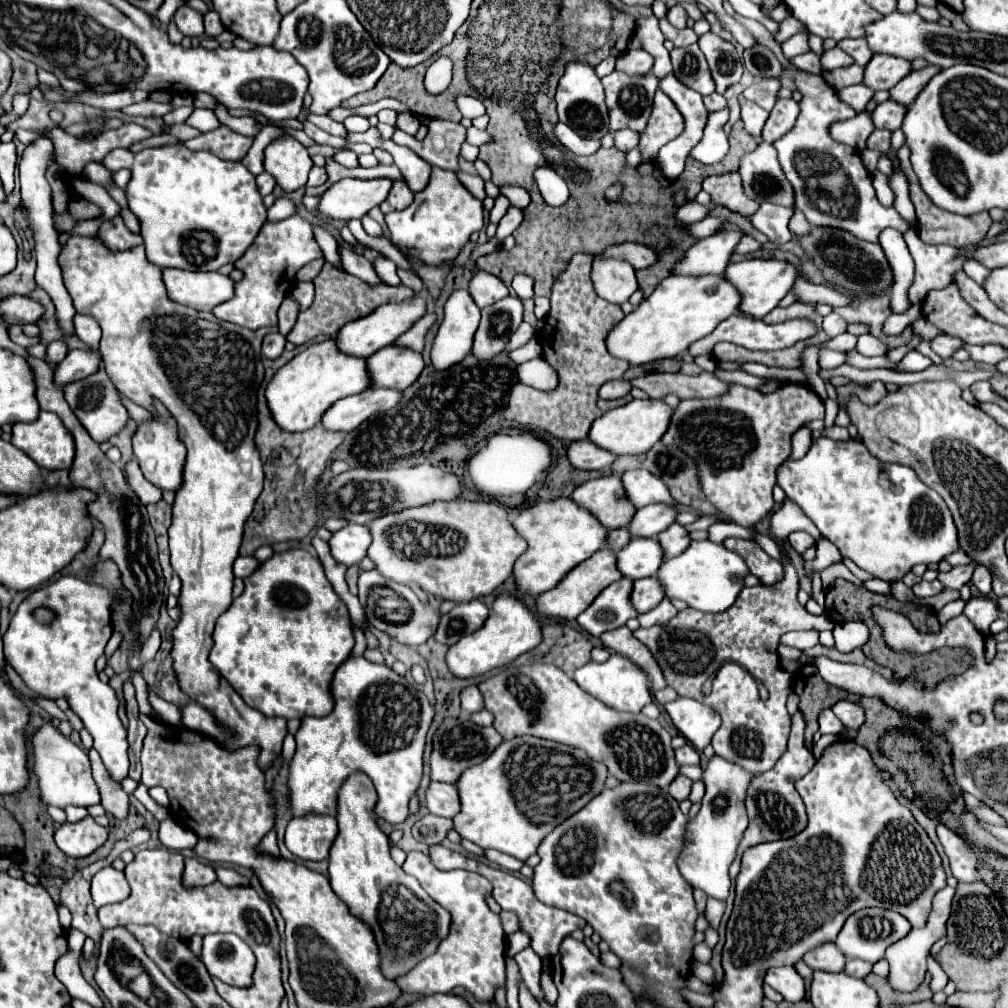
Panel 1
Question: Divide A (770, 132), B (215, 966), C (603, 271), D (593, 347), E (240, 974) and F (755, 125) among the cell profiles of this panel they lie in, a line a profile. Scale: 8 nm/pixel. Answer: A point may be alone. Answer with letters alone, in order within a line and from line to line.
A
B E
C
D
F

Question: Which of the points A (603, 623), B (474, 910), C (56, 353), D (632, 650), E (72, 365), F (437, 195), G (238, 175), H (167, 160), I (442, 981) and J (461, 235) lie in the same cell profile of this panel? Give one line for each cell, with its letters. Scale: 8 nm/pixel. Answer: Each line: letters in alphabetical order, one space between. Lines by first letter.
A
B I
C
D
E
F J
G H

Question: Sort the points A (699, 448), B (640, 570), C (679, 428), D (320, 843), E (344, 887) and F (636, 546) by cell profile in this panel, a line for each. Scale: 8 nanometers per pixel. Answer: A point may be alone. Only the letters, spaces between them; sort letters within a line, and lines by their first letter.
A C
B F
D
E

